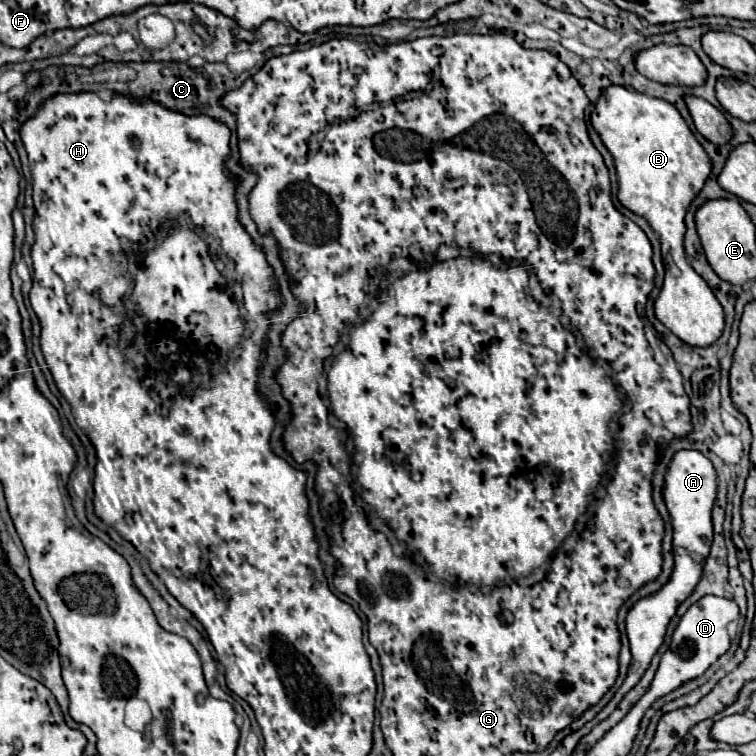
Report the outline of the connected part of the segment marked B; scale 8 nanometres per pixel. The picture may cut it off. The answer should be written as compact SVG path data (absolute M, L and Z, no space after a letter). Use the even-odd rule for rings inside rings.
M620 86L602 92L590 120L614 158L620 204L646 218L652 230L660 234L666 276L654 304L656 318L690 346L706 348L714 344L724 330L724 310L684 256L684 218L688 206L710 176L712 162L708 154L672 104Z

